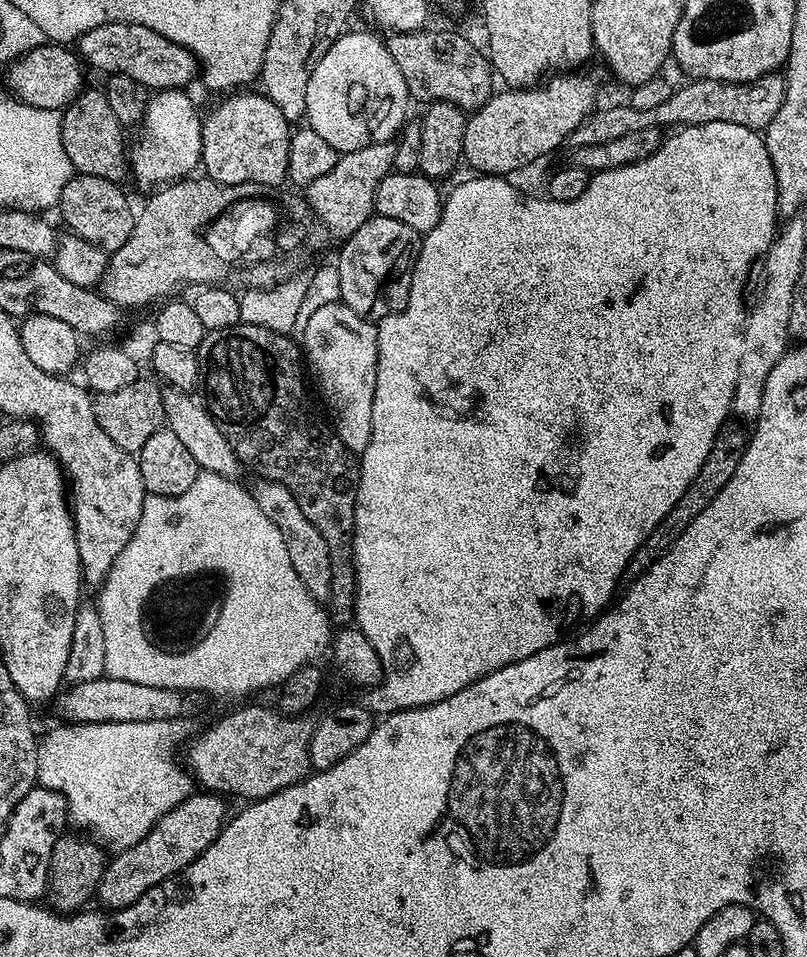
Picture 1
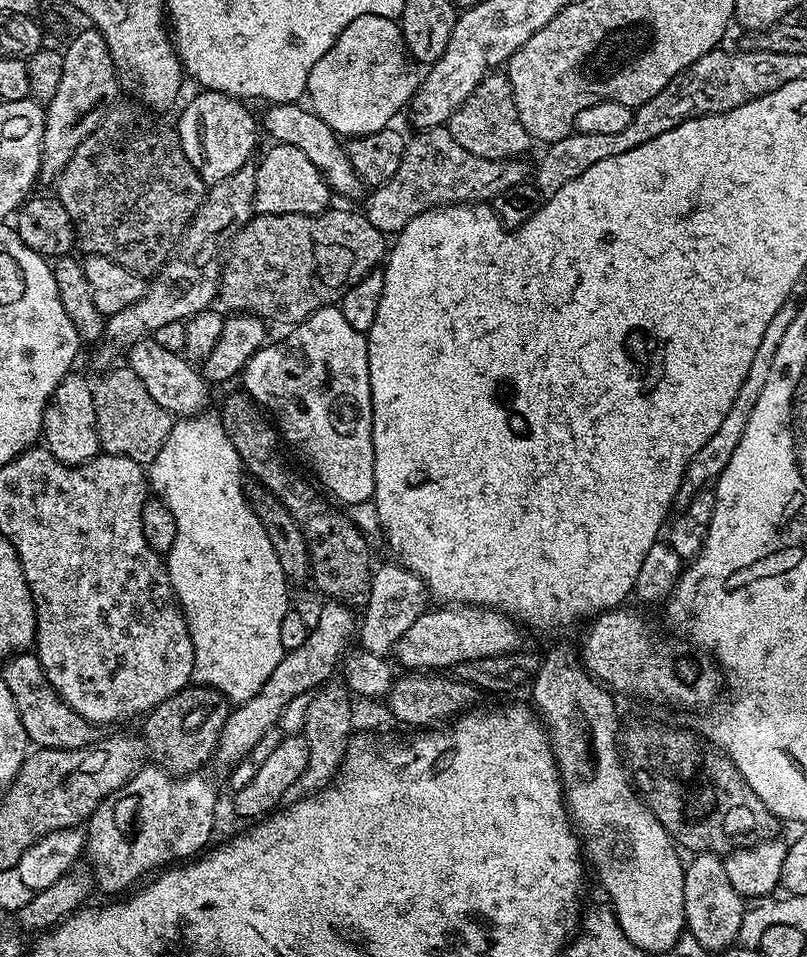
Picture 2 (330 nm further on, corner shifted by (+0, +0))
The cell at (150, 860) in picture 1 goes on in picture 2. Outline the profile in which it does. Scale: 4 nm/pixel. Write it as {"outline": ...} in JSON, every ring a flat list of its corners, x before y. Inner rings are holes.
{"outline":[[329,599,321,606,318,626,309,631,306,642,298,646,298,650,293,652,285,651,282,662,274,666,274,674,266,678,262,690,254,694,254,698,241,700,229,711,226,718,226,726,222,726,220,735,220,745,216,748,215,759,221,760,225,766,237,764,247,752,249,752,267,732,273,731,277,727,280,715,284,712,284,707,291,700,296,700,307,688,311,690,319,689,327,685,332,676,332,671,337,671,346,649,349,647,348,639,352,636,352,631,357,631,358,620,352,617,353,609,349,605]]}

